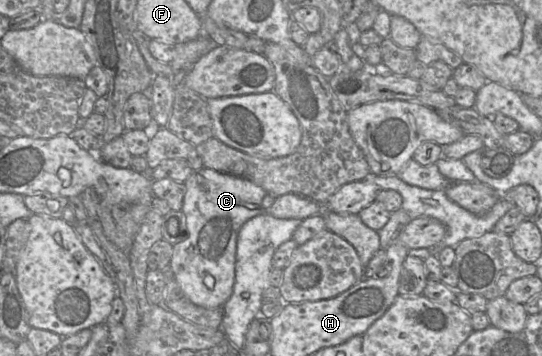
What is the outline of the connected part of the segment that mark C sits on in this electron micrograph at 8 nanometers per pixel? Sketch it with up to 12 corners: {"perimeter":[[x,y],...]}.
{"perimeter":[[206,167],[184,183],[188,237],[170,266],[208,309],[233,292],[237,237],[261,214],[303,221],[325,205]]}

